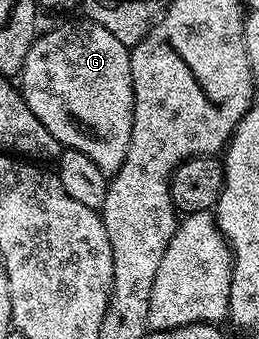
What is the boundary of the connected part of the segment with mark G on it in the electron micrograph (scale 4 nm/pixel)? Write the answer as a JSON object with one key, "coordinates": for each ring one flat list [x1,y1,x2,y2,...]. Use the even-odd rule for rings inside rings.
{"coordinates":[[79,19,39,32,20,74,20,92,32,114,62,147,84,151,107,175,120,169,134,118,130,49,95,21]]}

